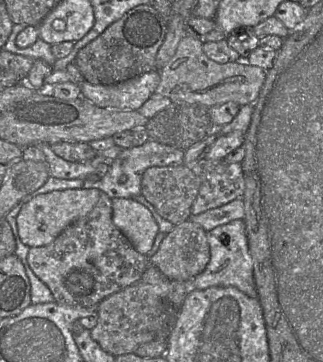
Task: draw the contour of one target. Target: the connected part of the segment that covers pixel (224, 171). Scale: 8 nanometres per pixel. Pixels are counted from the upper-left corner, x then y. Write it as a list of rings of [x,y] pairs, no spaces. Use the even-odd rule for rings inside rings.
[[[203,158],[190,168],[200,179],[192,215],[199,215],[243,197],[244,175],[241,163]]]

